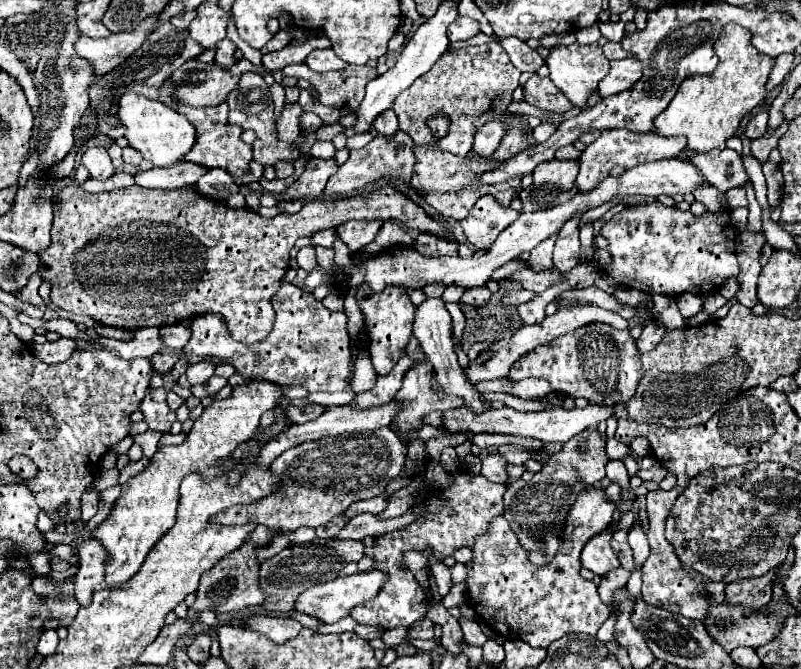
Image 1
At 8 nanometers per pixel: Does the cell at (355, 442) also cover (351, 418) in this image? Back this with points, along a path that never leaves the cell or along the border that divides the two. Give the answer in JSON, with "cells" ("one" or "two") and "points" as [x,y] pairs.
{"cells":"two","points":[[278,458],[284,451],[305,442],[319,441],[326,437],[342,435],[342,433],[363,433],[364,431],[373,431],[382,427],[392,426]]}

